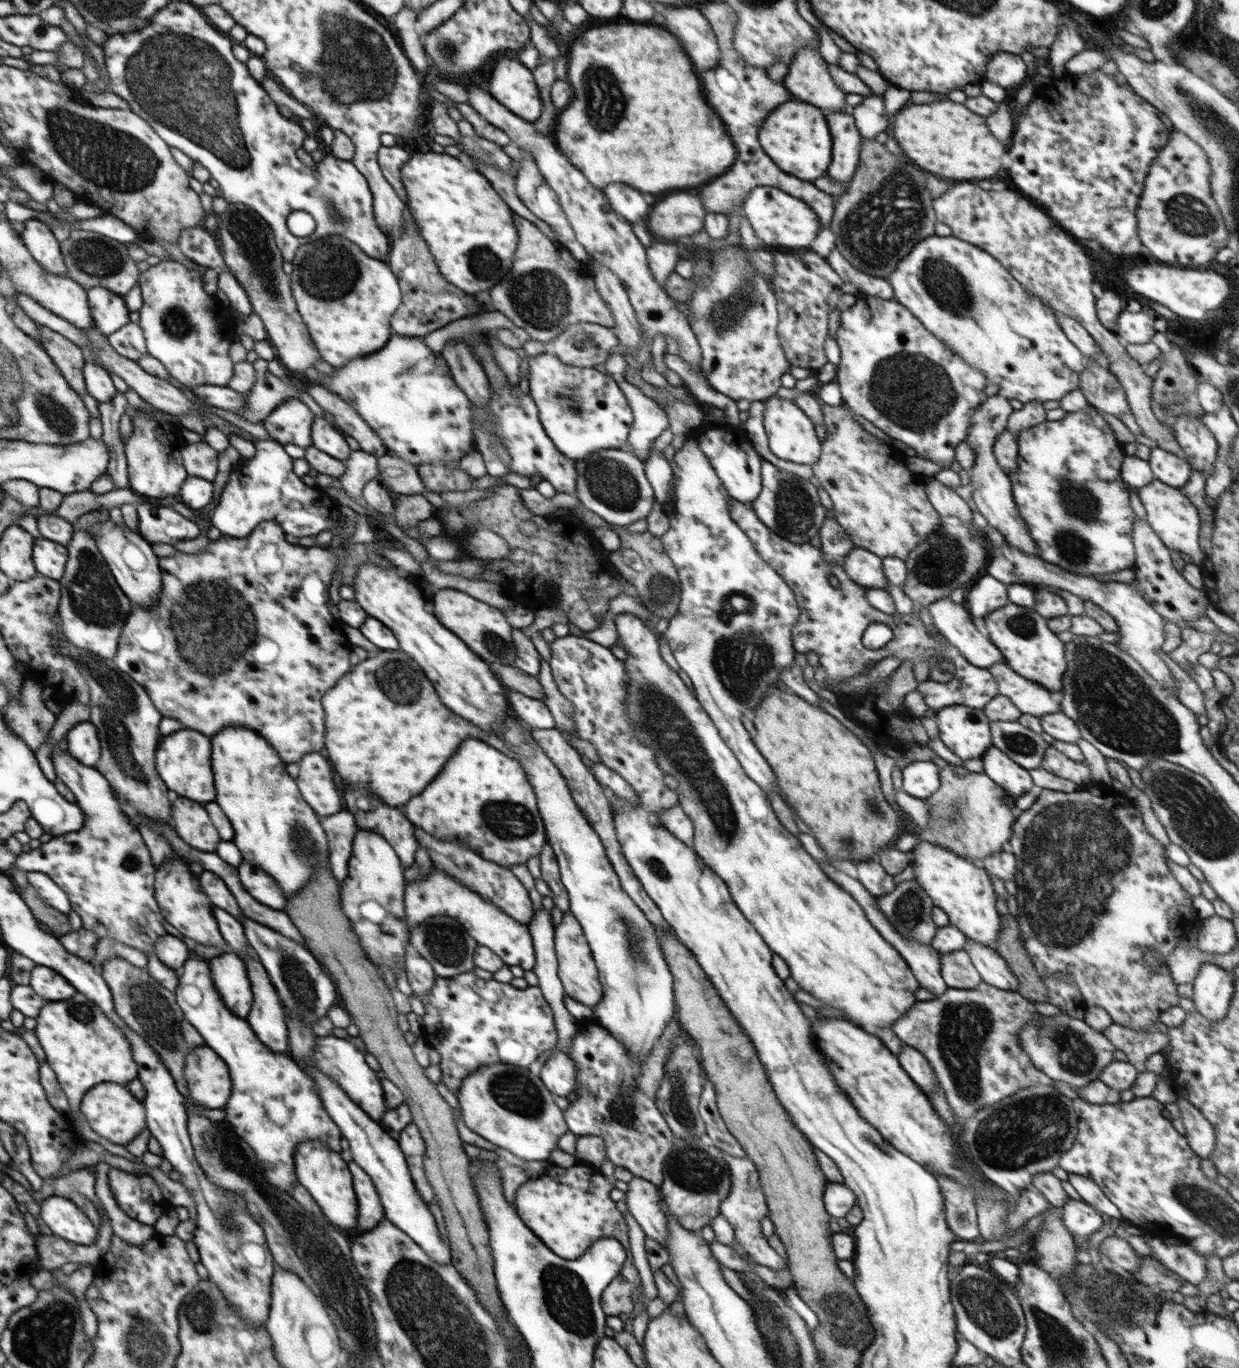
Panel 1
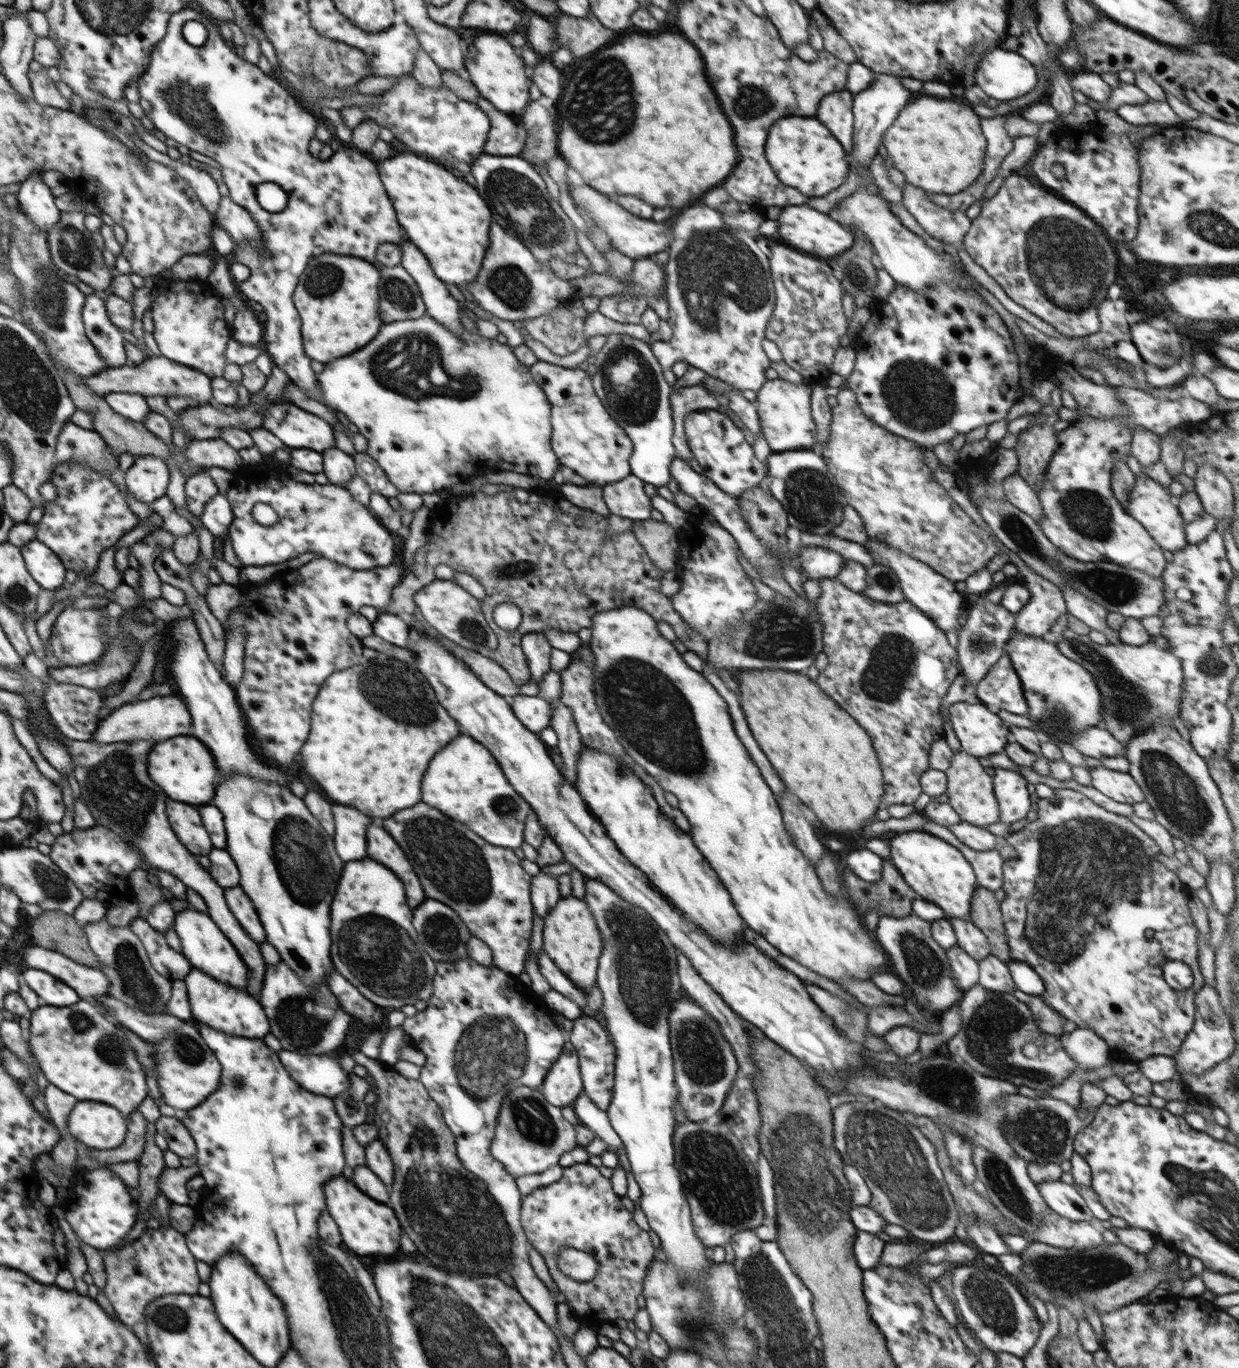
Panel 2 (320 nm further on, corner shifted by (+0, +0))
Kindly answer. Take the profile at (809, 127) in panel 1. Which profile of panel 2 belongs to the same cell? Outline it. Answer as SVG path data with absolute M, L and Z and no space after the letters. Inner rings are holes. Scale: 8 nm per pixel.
M815 117L778 120L768 134L766 158L780 182L800 190L806 196L826 196L844 184L848 176L846 152L838 139Z

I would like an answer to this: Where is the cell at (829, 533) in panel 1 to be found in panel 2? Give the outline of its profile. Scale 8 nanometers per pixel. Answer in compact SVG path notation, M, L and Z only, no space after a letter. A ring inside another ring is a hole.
M833 578L820 579L821 594L815 603L817 604L818 622L822 624L822 640L824 643L823 651L827 654L829 665L820 671L818 676L818 682L816 684L820 686L820 690L824 690L824 694L832 696L834 702L836 702L843 710L850 713L850 716L854 716L854 720L858 724L862 725L862 728L870 735L873 742L874 750L877 752L878 760L881 764L884 779L884 796L881 798L881 805L888 806L889 804L905 804L912 805L916 802L916 799L923 790L920 784L921 774L929 769L929 752L932 743L935 740L944 738L943 720L941 718L940 704L942 699L946 697L950 685L953 680L961 672L961 668L957 659L957 652L954 646L950 645L946 634L942 632L928 616L920 608L914 606L914 604L904 601L898 602L898 604L888 604L882 602L876 602L872 599L868 599L862 594L858 594L844 587L840 581Z

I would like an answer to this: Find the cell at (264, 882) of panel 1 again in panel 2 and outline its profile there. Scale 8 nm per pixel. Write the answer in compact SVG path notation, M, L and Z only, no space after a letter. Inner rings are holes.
M238 884L230 888L224 888L224 896L230 912L238 919L246 934L258 945L265 941L266 933L248 895Z

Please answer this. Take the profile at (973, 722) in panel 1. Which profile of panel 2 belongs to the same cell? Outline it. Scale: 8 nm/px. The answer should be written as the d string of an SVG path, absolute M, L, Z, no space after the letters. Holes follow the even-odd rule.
M958 702L950 706L949 712L962 750L976 758L1002 753L1011 740L1009 724L980 702Z

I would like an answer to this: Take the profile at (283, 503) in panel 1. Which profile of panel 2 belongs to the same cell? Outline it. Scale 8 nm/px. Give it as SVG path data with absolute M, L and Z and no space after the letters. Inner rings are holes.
M268 470L260 476L248 472L242 482L228 491L233 519L229 528L231 543L243 567L264 567L298 558L306 552L330 559L352 570L388 567L394 560L394 541L367 505L360 504L344 487L332 483L301 486ZM254 505L270 505L278 515L278 525L264 526L252 516Z

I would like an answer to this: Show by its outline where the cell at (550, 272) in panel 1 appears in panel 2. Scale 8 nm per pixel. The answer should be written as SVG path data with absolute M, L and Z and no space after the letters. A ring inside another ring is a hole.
M496 222L490 228L490 248L482 261L482 270L475 281L469 282L467 289L484 310L506 321L524 322L541 317L576 298L569 280L556 276L548 263L539 262L521 239Z

